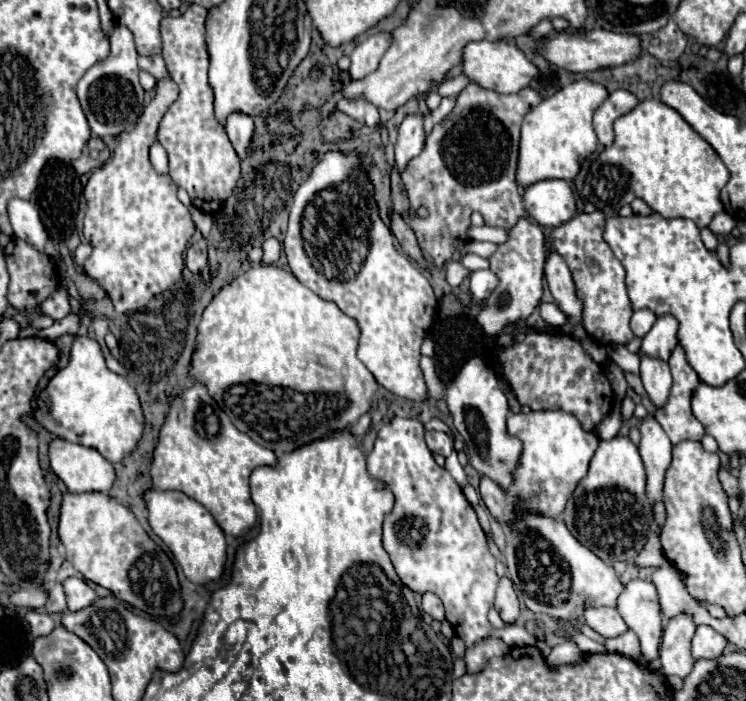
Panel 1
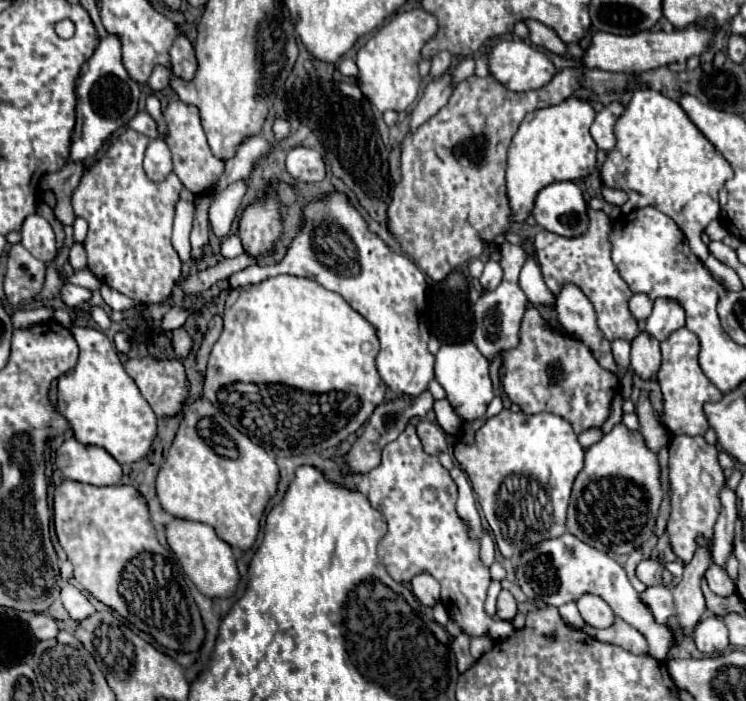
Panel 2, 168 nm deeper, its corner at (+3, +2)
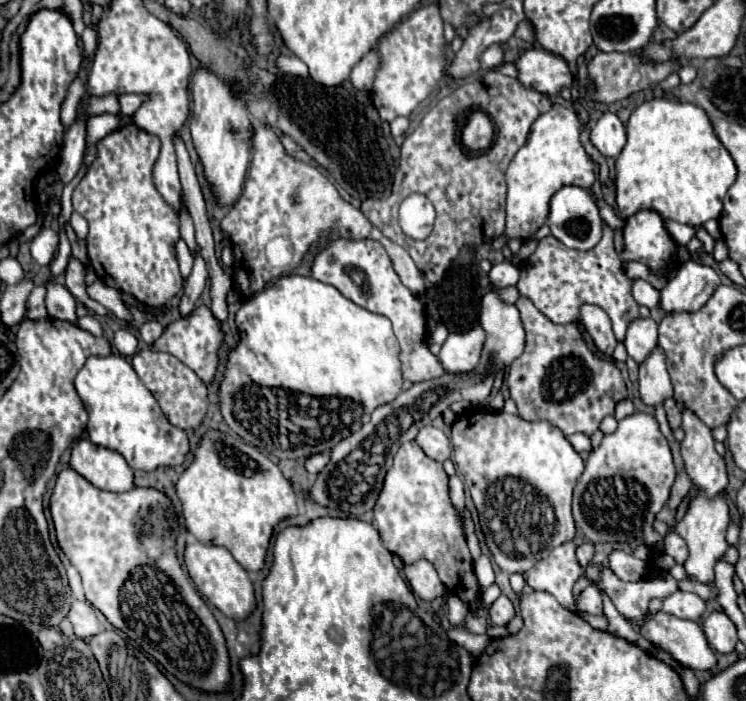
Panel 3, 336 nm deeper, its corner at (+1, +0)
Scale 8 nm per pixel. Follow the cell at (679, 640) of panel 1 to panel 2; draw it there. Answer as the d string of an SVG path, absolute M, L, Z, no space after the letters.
M699 536L695 556L691 562L685 564L683 580L673 588L677 620L685 632L693 632L695 624L703 618L703 614L707 610L703 592L701 592L701 580L703 580L709 564L711 564L709 540Z

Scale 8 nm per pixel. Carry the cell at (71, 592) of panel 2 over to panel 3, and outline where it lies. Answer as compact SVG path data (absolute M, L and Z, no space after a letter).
M73 600L69 616L73 624L73 630L79 638L91 638L93 634L99 632L99 620L95 616L95 608L87 600Z

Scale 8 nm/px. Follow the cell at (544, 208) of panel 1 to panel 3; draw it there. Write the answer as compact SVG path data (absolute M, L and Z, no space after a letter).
M563 186L551 198L547 224L551 228L551 234L557 240L561 240L565 246L575 248L575 250L591 250L599 242L603 220L599 216L599 208L597 208L595 200L589 196L587 190L583 190L579 186Z

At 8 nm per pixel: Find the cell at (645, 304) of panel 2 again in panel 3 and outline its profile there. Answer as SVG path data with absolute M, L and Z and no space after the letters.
M635 280L633 282L633 298L639 306L647 306L649 310L659 306L659 290L653 288L645 280Z

